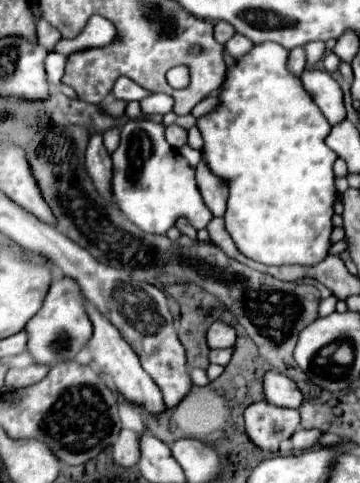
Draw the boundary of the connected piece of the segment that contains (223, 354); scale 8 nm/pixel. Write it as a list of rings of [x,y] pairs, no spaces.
[[[231,346],[231,348],[217,348],[217,350],[211,350],[209,360],[211,360],[213,364],[227,366],[229,360],[231,360],[231,356],[233,356],[233,346]]]

